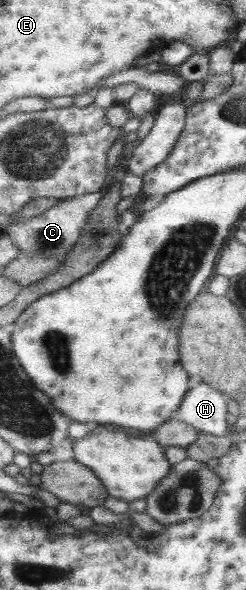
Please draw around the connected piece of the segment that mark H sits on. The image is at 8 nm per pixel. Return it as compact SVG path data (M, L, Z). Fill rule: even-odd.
M197 384L188 388L177 408L175 420L188 424L197 431L220 437L228 431L226 418L228 398L216 388Z

